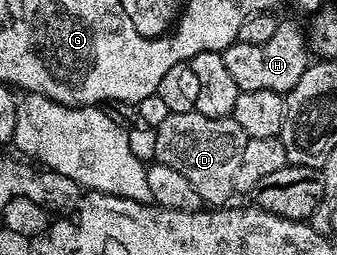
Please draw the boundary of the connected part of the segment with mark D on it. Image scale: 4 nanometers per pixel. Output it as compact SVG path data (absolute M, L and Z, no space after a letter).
M198 112L169 113L156 130L154 158L159 164L174 167L198 191L201 202L212 207L224 207L234 197L234 175L242 164L242 154L246 151L247 135L238 127L231 116L207 118Z

